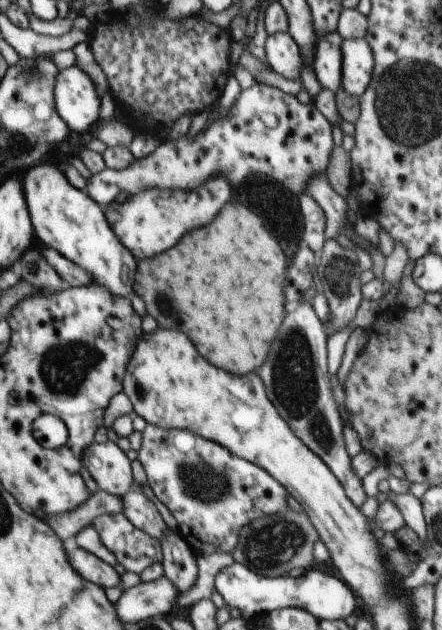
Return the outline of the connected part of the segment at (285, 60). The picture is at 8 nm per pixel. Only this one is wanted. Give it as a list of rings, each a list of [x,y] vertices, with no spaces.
[[[278,32],[269,35],[265,44],[266,57],[270,71],[298,80],[303,68],[300,46],[294,41],[290,32]]]

